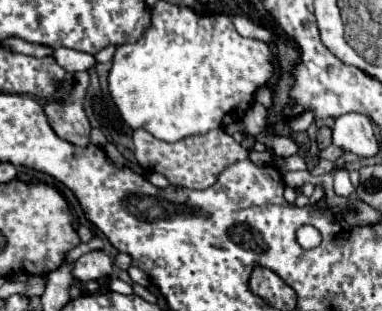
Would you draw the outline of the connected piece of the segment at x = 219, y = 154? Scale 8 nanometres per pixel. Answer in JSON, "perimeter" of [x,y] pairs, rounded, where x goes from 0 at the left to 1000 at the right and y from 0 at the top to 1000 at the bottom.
{"perimeter":[[[359,415],[348,428],[348,460],[353,460],[353,505],[364,518],[364,531],[385,550],[406,550],[421,556],[442,576],[448,595],[458,601],[490,601],[490,608],[542,608],[558,601],[573,576],[573,563],[610,531],[615,518],[647,511],[652,486],[631,473],[631,460],[620,460],[605,434],[594,434],[584,415],[558,415],[537,434],[510,434],[510,441],[490,441],[474,447],[463,460],[437,460],[421,453],[411,441],[401,441],[395,428]]]}

